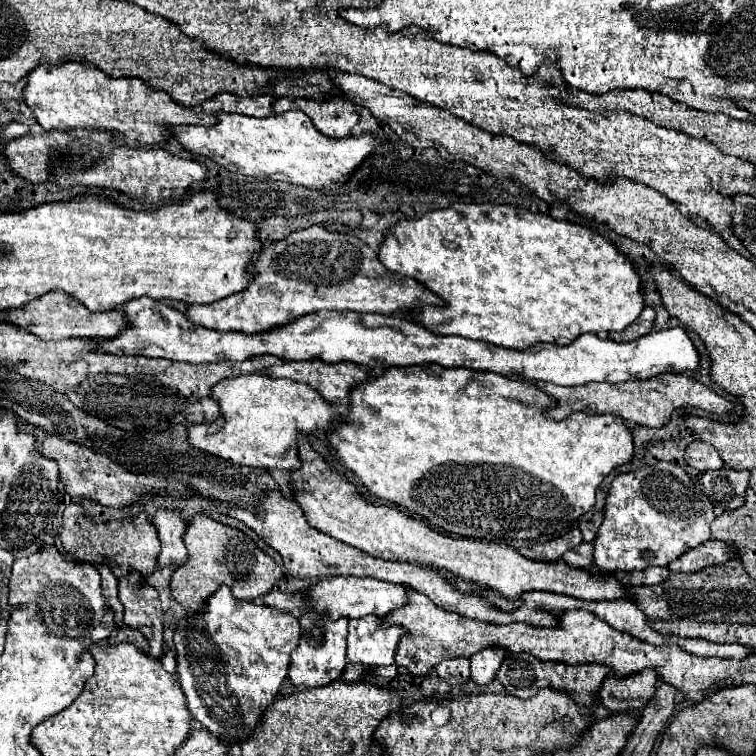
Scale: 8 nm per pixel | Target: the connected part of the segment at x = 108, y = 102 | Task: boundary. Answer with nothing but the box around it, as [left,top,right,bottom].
[23,61,217,147]

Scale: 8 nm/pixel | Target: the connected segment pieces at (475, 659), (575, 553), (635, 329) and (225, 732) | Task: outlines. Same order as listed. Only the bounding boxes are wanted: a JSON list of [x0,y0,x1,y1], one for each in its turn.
[[471,647,505,685],[563,543,593,569],[609,307,655,341],[173,587,299,745]]

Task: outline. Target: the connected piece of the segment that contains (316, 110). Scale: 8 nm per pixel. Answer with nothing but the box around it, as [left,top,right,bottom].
[273,97,359,139]

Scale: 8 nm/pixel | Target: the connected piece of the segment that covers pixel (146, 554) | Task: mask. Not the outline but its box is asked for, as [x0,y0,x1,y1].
[59,505,161,579]

